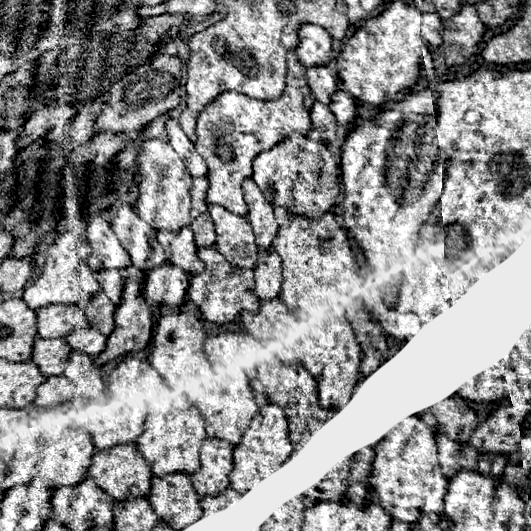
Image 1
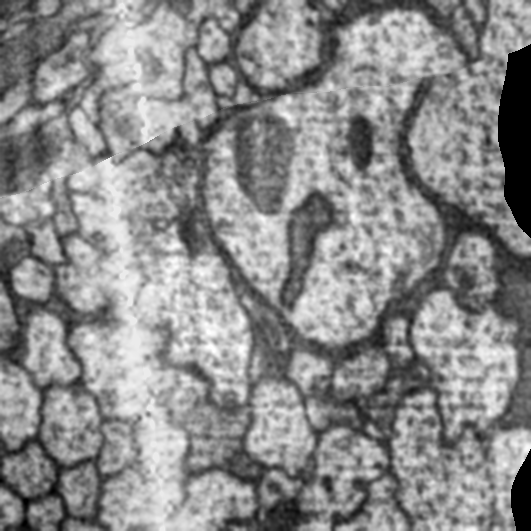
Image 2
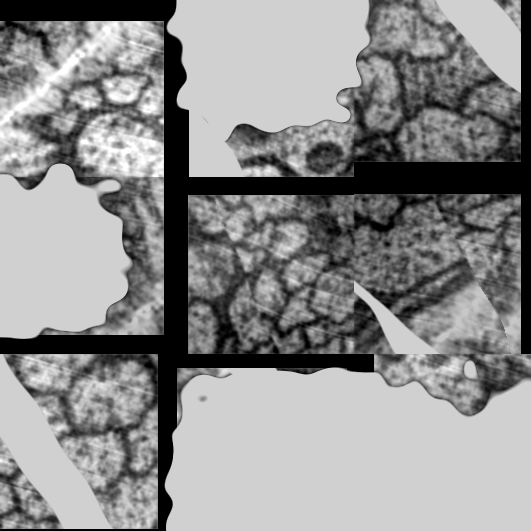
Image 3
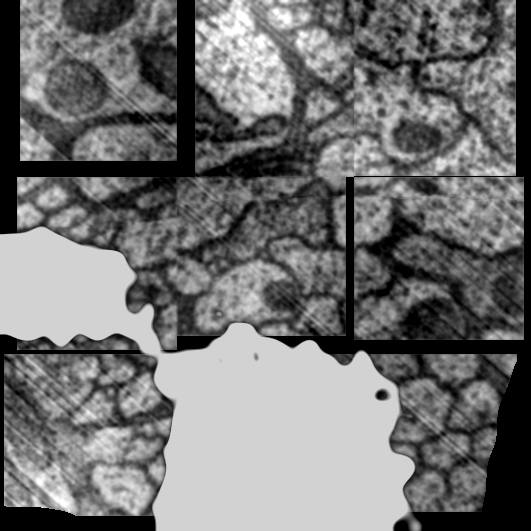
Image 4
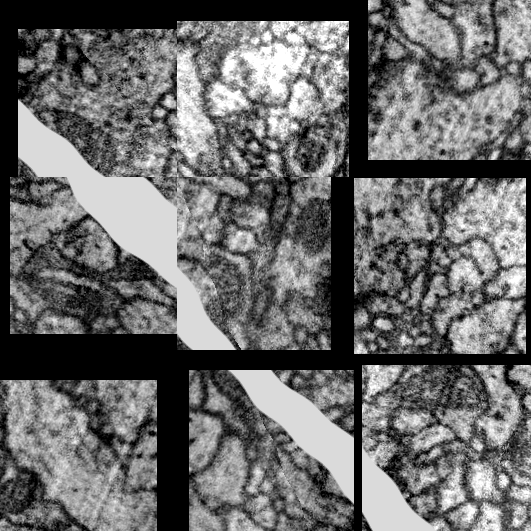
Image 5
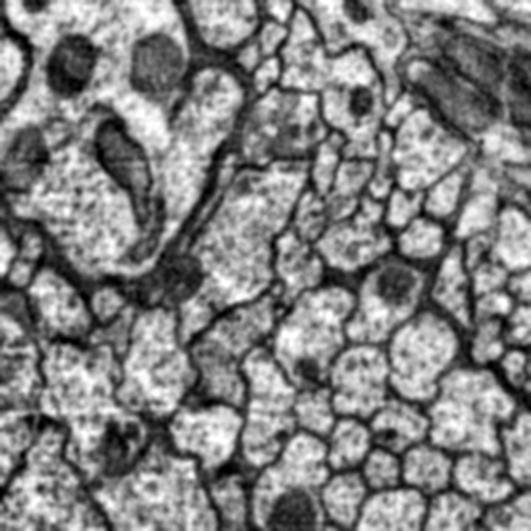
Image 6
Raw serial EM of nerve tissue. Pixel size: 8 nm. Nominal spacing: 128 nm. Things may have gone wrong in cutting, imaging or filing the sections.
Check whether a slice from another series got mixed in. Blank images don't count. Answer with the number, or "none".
5

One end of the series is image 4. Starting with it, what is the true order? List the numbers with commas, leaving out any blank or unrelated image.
4, 6, 3, 1, 2

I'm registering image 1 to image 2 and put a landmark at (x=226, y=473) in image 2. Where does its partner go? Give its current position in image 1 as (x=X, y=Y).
(x=345, y=519)

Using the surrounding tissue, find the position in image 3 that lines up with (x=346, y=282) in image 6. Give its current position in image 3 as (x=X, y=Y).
(x=230, y=313)

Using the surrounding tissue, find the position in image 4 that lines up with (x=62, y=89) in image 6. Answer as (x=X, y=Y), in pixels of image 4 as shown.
(x=136, y=7)

